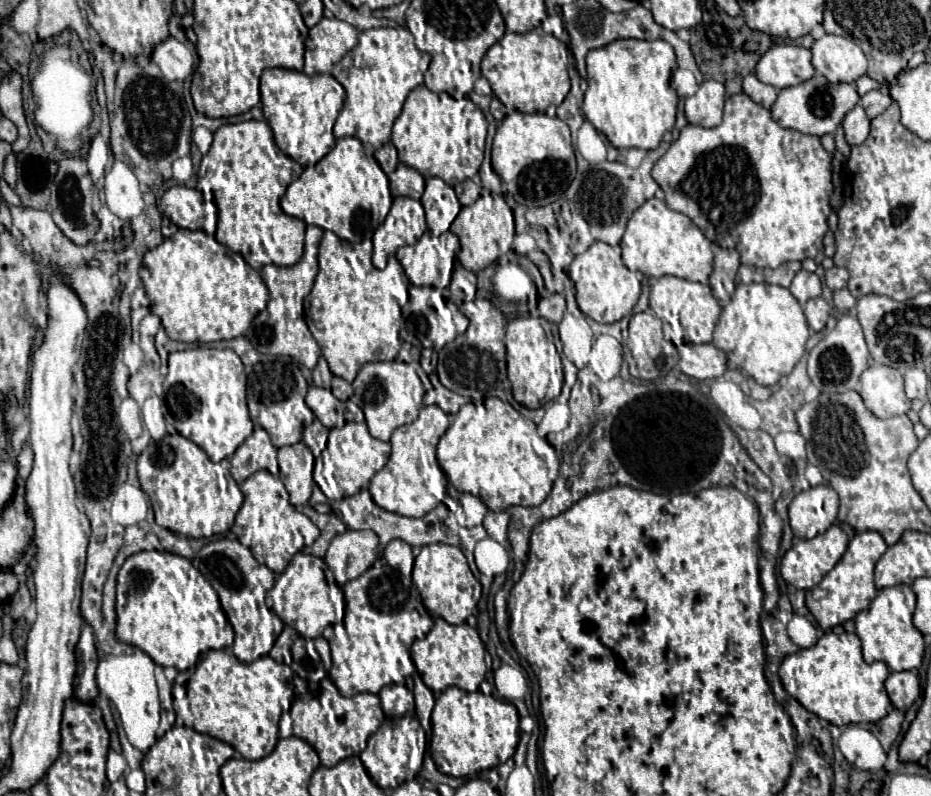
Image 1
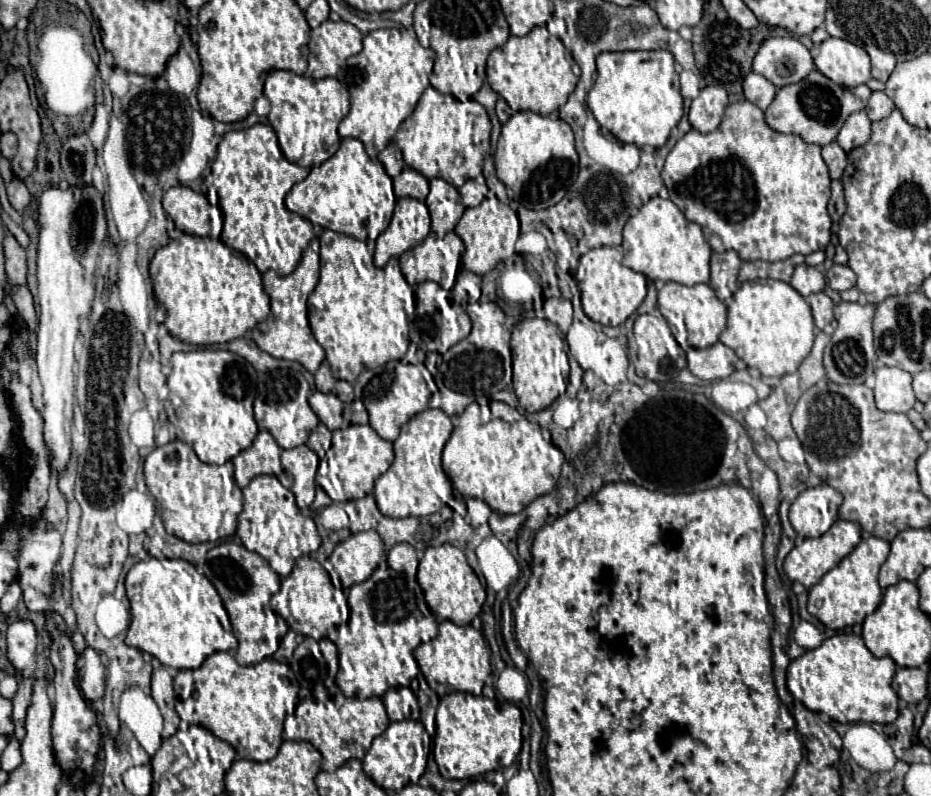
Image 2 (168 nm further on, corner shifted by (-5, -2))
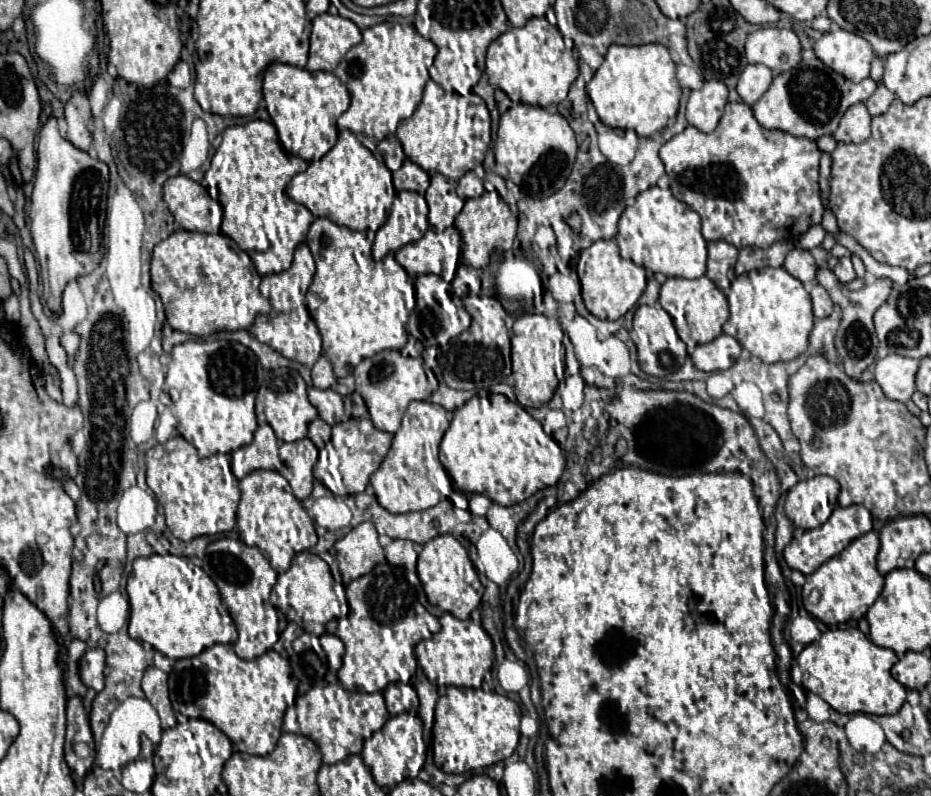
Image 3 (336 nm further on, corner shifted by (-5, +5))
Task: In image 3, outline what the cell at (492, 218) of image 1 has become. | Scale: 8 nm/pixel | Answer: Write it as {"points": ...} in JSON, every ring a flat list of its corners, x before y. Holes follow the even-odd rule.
{"points":[[484,191,478,199,468,199,464,209,454,221,454,227,462,237,461,262,474,269,482,269,490,263,490,253,494,249,512,249,518,228,518,217,510,211,508,203,496,191]]}

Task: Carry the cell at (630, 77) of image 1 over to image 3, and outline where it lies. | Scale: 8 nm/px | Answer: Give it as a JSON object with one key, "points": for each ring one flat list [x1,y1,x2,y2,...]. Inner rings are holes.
{"points":[[610,45,604,55,602,67,594,73,594,79,586,85,586,91,600,115,600,121,608,127,634,129,640,137,652,137,662,131,678,113,680,87,676,81,676,65,670,51,660,45]]}

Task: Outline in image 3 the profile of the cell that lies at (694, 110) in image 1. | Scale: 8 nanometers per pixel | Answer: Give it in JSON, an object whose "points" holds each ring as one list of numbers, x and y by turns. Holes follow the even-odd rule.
{"points":[[706,81,702,89,690,93,686,103,686,119,696,129,710,133,718,125,724,105,728,103,728,89,722,81]]}

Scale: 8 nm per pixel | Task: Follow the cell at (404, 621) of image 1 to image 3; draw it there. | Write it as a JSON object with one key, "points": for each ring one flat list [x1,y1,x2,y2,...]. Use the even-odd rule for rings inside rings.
{"points":[[382,563,374,567,374,571,370,571,368,575,362,575,362,579,354,579,346,587,346,597,350,608,347,621,350,624,340,624,338,621,336,625,336,621,332,621,328,625,328,631,336,633,345,646,342,667,338,671,342,687,348,691,354,691,356,687,358,691,364,689,366,693,374,693,382,691,388,683,394,681,408,683,416,671,416,643,429,639,440,627,439,620,428,612,432,605,421,589,417,573,407,572,404,575,404,569,394,567,390,563]]}

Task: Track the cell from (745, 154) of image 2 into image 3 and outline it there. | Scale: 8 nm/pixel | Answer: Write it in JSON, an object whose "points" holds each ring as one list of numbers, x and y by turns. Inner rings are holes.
{"points":[[728,103,724,109,724,115,718,123,718,127,712,133,702,133,696,127,688,125,682,133,674,135,666,145,662,145,660,149,660,159,666,165,666,175,670,177,670,189,674,193,676,199,684,201,690,209,694,209,700,217,702,217,702,235,706,241,726,241,732,243,736,249,744,249,744,247,770,247,776,241,796,241,802,233,806,233,810,227,820,225,822,221,822,213,824,213,824,205,820,199,820,187,818,187,818,163,820,163,820,155,822,151,818,149,816,141,812,139,802,139,802,137,792,137,790,133,784,131,776,131,776,129,764,129,756,117,750,105,746,103]]}

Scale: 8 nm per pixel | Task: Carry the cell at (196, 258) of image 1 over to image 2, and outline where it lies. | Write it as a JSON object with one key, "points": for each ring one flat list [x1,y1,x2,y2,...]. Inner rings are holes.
{"points":[[184,234,178,240,170,240,164,248,160,248,150,262,150,276,154,282,154,296,166,308,166,328,168,332,188,344,206,346,206,344,224,344,234,338,244,336,256,324,268,318,270,314,270,298,262,290,262,276,256,266,234,252,224,242,214,238,200,238]]}

